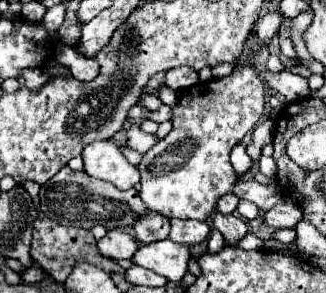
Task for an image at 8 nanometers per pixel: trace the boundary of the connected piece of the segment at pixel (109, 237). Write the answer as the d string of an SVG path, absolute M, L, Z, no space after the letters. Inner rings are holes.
M111 230L97 242L97 248L103 256L107 256L111 260L121 260L121 258L131 258L137 252L139 244L127 232Z

